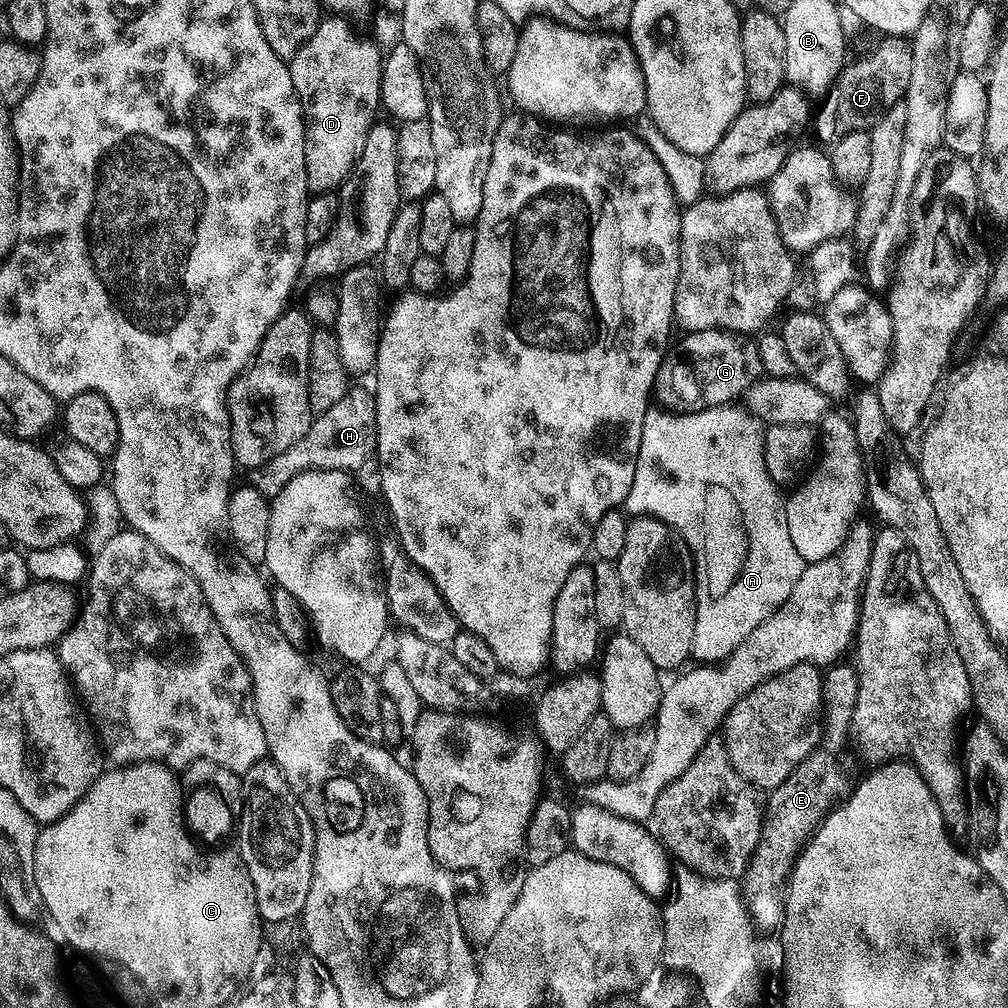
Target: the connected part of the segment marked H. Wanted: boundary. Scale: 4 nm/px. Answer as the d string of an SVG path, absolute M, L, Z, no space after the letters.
M349 387L348 392L339 402L334 402L330 410L319 413L313 419L310 430L290 446L290 450L282 450L270 462L251 473L250 483L263 496L277 496L298 474L306 470L338 470L355 473L376 451L376 397L364 388Z

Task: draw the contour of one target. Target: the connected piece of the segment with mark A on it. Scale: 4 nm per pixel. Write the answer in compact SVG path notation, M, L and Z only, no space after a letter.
M660 406L649 407L646 422L642 422L642 442L638 446L636 455L634 482L630 486L630 494L622 505L623 511L629 517L651 517L668 525L686 545L696 574L696 621L694 622L692 656L708 666L727 660L728 656L751 632L758 630L758 626L762 626L762 622L766 622L766 618L770 618L770 614L774 614L774 610L778 610L778 606L782 606L782 602L790 598L790 590L794 590L794 582L802 578L802 570L805 566L802 554L794 550L794 541L790 539L790 526L786 526L785 497L780 496L781 489L770 478L764 465L764 430L765 425L762 421L744 406L703 408L701 412L675 412L665 410Z

